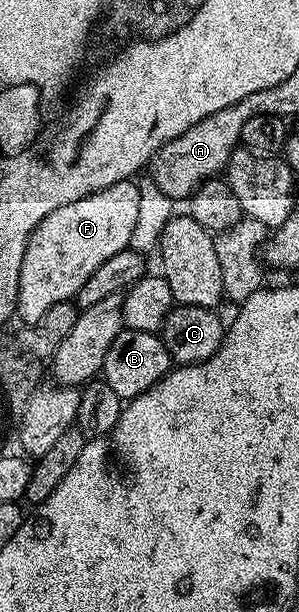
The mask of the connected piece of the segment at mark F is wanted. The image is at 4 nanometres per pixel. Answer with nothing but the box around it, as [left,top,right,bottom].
[17,179,139,325]

